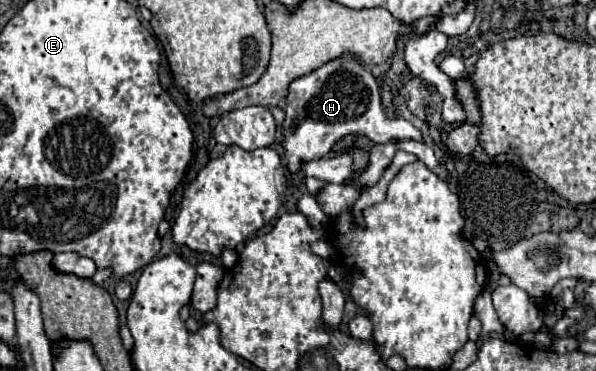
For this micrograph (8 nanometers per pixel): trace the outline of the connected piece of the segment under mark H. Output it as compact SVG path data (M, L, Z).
M343 53L315 71L291 81L289 95L285 99L283 127L285 163L295 183L303 181L299 171L303 161L325 157L333 145L347 135L365 135L373 143L389 143L391 139L413 139L417 143L425 143L415 125L405 119L391 119L383 111L375 77L351 53Z

